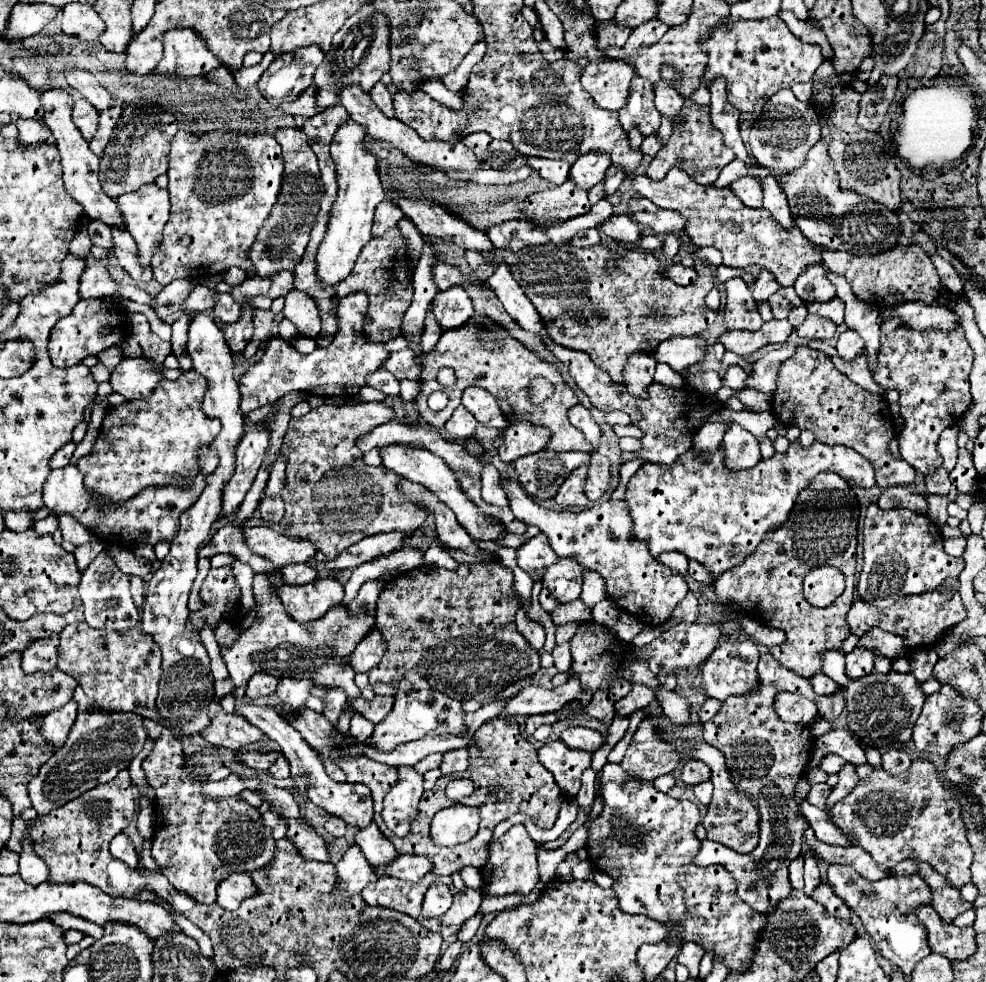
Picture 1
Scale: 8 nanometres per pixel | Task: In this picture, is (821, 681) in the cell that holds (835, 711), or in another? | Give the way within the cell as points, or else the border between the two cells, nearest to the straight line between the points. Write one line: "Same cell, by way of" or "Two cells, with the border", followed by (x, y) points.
Two cells, with the border (809, 679), (809, 681), (813, 684), (813, 689), (819, 695), (822, 696), (832, 695), (833, 693), (836, 693), (839, 689), (841, 689)

